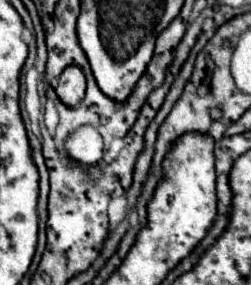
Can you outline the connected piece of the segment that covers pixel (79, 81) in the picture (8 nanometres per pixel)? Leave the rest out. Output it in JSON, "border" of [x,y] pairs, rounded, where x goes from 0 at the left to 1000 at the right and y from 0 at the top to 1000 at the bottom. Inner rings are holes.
{"border":[[[267,232],[243,267],[227,274],[219,302],[227,337],[251,351],[267,372],[299,372],[331,337],[339,337],[339,260],[315,232]]]}

